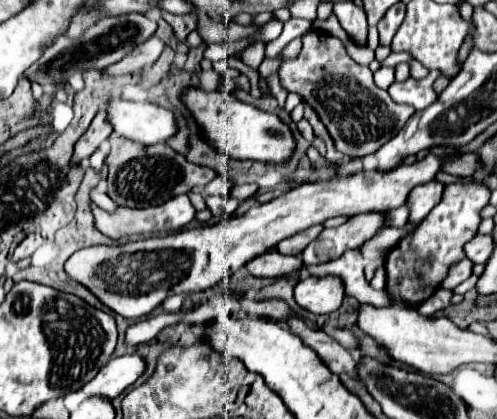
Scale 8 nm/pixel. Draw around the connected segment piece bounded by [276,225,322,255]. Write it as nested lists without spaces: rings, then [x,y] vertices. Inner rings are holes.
[[[314,225],[312,229],[306,229],[306,231],[300,231],[296,233],[292,239],[284,239],[276,245],[276,251],[282,253],[282,255],[300,255],[308,243],[312,243],[318,233],[322,231],[322,225]]]

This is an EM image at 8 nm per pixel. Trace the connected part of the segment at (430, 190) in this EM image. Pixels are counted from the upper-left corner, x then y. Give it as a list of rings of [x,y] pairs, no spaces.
[[[428,181],[424,185],[418,185],[412,191],[412,197],[408,199],[408,207],[410,207],[410,221],[412,223],[420,223],[440,201],[442,193],[444,193],[446,185],[440,181]]]

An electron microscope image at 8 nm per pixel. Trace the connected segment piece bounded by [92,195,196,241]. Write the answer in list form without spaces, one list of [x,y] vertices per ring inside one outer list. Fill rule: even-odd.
[[[178,195],[178,197],[172,197],[170,201],[162,203],[162,205],[156,205],[156,207],[146,207],[146,209],[130,209],[130,207],[116,207],[114,211],[106,211],[106,209],[100,209],[98,205],[92,203],[92,215],[94,215],[94,225],[96,229],[114,239],[114,241],[120,241],[124,237],[130,237],[130,235],[142,235],[142,233],[160,233],[160,231],[180,231],[182,227],[186,227],[192,219],[194,219],[194,213],[196,209],[192,207],[188,195]]]

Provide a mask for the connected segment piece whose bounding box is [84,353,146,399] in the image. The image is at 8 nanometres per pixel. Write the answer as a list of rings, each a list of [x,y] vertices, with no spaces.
[[[126,353],[122,357],[114,357],[100,369],[100,373],[84,385],[86,395],[102,395],[108,399],[118,397],[124,389],[138,381],[138,377],[146,371],[146,361],[138,353]]]

